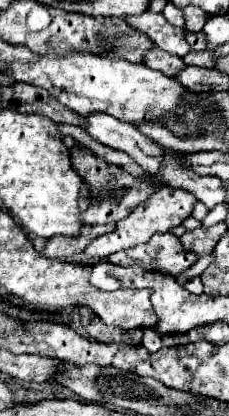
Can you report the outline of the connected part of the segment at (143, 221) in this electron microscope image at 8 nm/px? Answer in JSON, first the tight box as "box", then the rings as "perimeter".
{"box":[84,185,196,259],"perimeter":[[[162,185],[154,195],[150,195],[150,199],[146,199],[146,203],[142,203],[142,207],[136,207],[126,219],[122,219],[122,223],[118,223],[114,233],[108,233],[108,235],[94,239],[86,247],[84,255],[90,259],[108,259],[112,253],[126,251],[126,249],[132,249],[136,245],[146,243],[154,233],[168,233],[170,229],[178,227],[192,213],[194,203],[196,203],[196,199],[188,191]]]}

